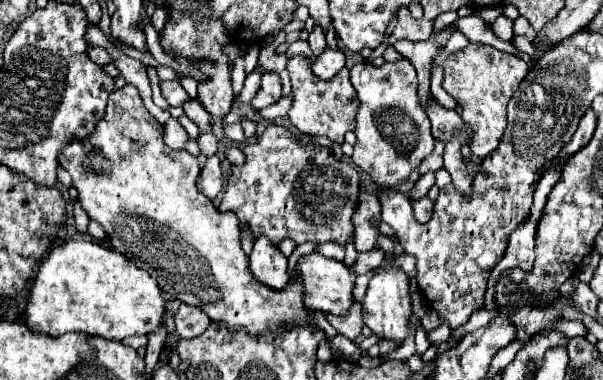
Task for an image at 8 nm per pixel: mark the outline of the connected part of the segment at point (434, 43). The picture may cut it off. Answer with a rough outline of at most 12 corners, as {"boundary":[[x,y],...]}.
{"boundary":[[437,30],[425,42],[397,40],[395,50],[419,78],[421,106],[427,106],[431,62],[455,32]]}

